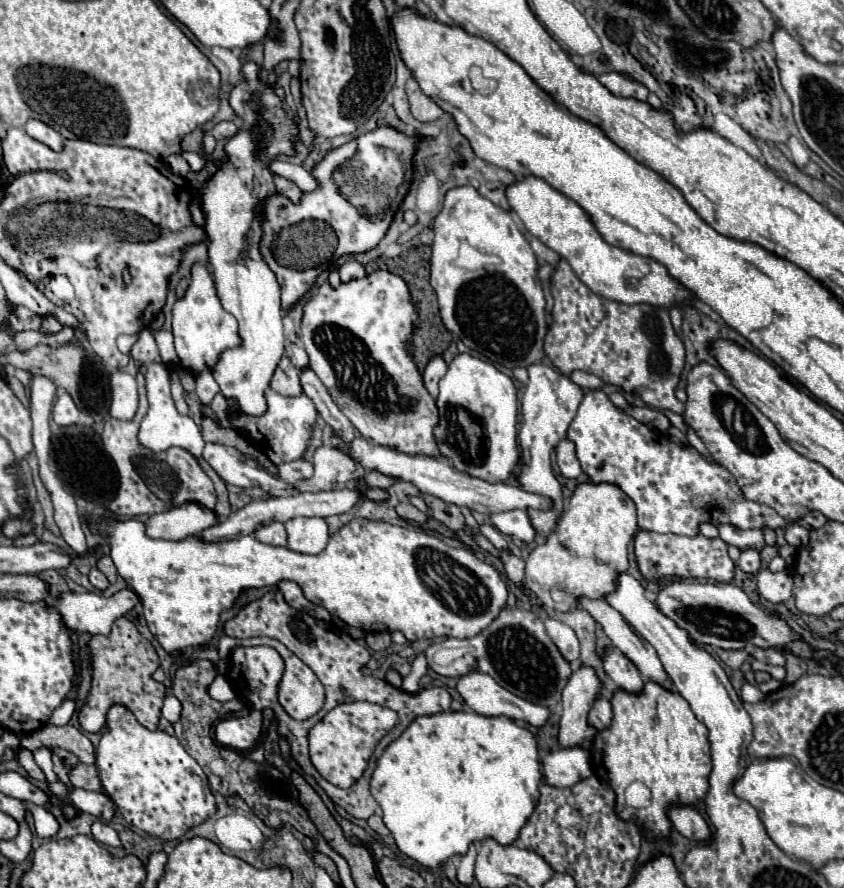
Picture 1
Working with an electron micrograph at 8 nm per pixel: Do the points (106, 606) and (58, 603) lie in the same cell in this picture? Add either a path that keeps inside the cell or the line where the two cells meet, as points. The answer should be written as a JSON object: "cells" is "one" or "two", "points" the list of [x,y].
{"cells":"one","points":[[101,614]]}

